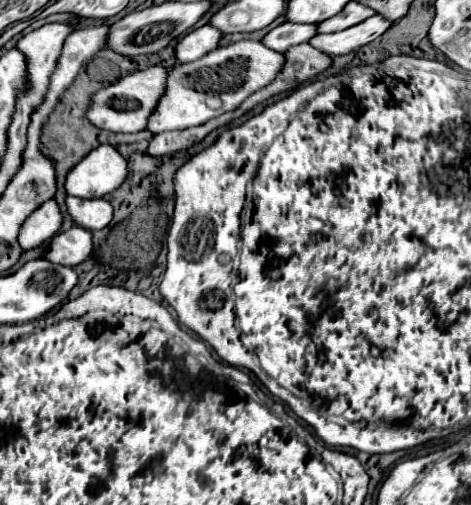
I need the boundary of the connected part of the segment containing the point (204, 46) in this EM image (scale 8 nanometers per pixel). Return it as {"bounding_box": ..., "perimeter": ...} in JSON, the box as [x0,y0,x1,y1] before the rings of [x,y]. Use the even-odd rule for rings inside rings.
{"bounding_box":[176,24,222,62],"perimeter":[[[210,24],[202,26],[178,42],[176,58],[180,62],[194,62],[194,60],[206,56],[208,52],[216,50],[220,46],[220,38],[222,38],[220,30],[216,30]]]}

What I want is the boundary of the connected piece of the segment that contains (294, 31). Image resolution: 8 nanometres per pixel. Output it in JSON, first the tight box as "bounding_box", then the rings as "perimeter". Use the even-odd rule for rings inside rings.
{"bounding_box":[262,22,318,52],"perimeter":[[[284,22],[278,28],[270,30],[262,42],[268,44],[268,48],[272,48],[276,52],[286,52],[288,48],[292,48],[296,44],[310,42],[310,38],[314,38],[316,34],[318,34],[318,24]]]}

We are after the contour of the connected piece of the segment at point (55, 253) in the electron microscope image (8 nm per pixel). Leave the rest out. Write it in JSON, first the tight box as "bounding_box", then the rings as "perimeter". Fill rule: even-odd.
{"bounding_box":[46,226,94,266],"perimeter":[[[74,226],[66,232],[60,232],[56,238],[52,238],[50,248],[46,252],[46,260],[62,266],[76,266],[94,256],[94,242],[92,232],[86,228]]]}

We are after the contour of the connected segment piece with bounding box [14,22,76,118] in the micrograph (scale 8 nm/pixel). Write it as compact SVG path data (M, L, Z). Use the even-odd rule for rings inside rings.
M62 22L62 24L46 24L46 26L38 28L38 30L30 32L30 34L26 34L24 38L18 40L16 46L18 46L18 48L28 56L28 60L32 62L32 66L30 66L32 88L30 88L24 96L20 96L20 104L16 104L14 118L16 118L18 112L20 112L20 114L22 114L22 112L24 112L24 114L34 112L34 110L38 108L38 102L44 100L44 96L48 94L48 88L50 88L50 76L54 74L52 70L56 68L56 64L52 64L52 60L58 60L58 58L60 58L60 54L62 54L62 46L64 46L66 38L68 38L74 30L76 30L76 28L74 28L72 24L68 24L68 22Z

